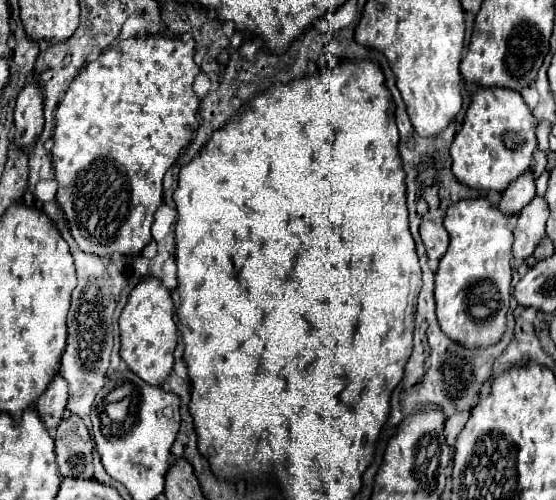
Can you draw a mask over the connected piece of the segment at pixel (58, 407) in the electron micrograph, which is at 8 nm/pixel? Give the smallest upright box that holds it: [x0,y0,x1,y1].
[35,373,69,429]

